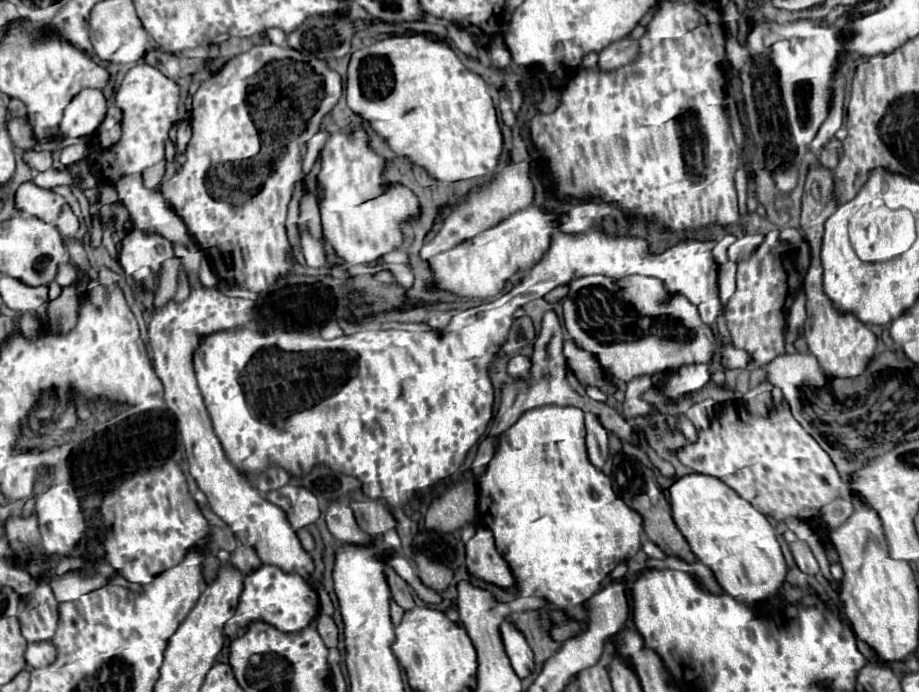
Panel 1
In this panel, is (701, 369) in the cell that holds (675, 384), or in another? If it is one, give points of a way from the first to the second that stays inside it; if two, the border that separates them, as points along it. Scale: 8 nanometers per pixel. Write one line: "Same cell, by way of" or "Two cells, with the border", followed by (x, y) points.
Same cell, by way of (690, 377)

